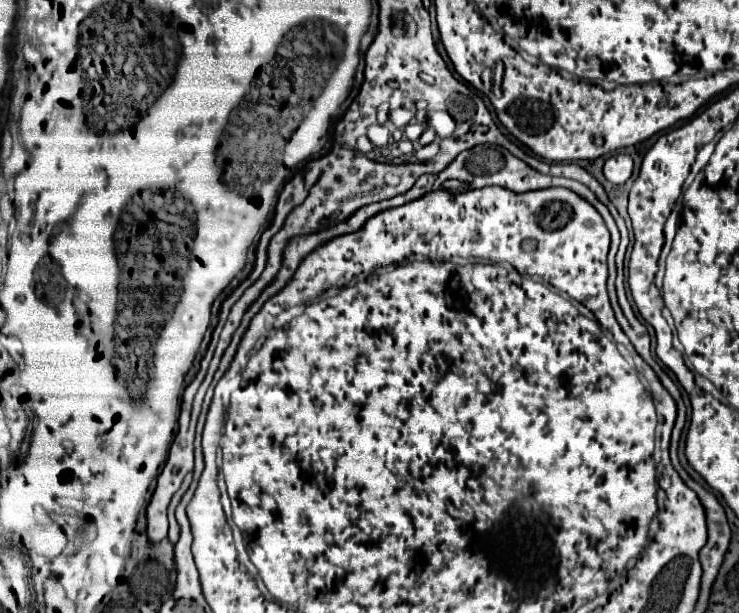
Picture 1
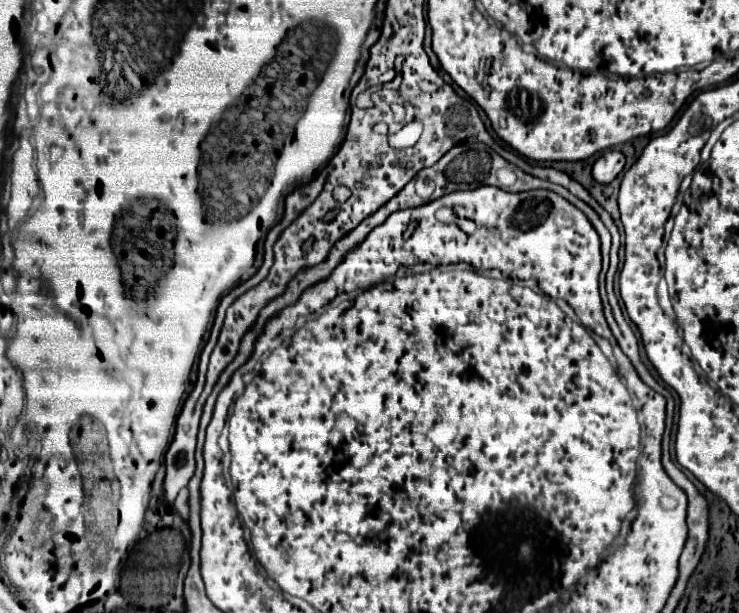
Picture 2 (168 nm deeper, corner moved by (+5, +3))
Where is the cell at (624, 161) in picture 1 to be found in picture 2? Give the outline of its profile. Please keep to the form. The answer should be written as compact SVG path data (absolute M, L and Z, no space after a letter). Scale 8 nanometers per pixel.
M606 151L594 163L592 175L598 183L610 183L624 169L624 155L620 151Z

